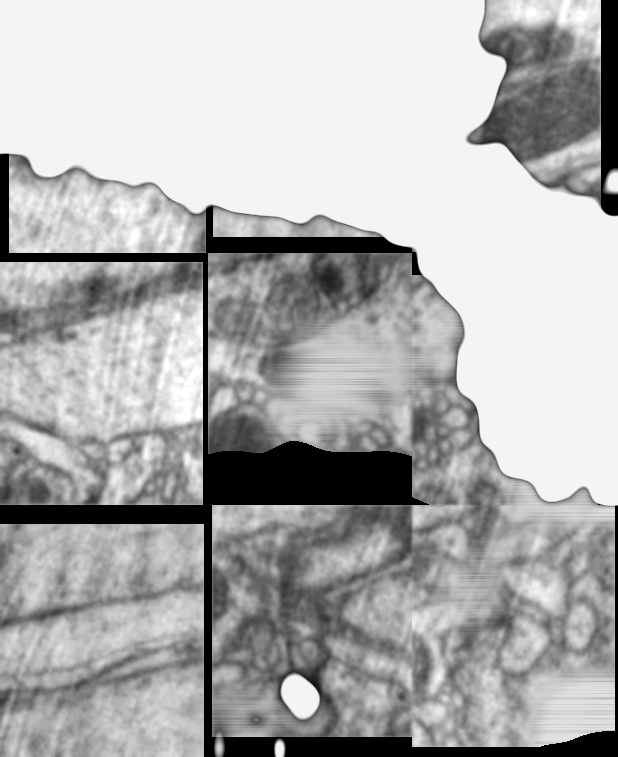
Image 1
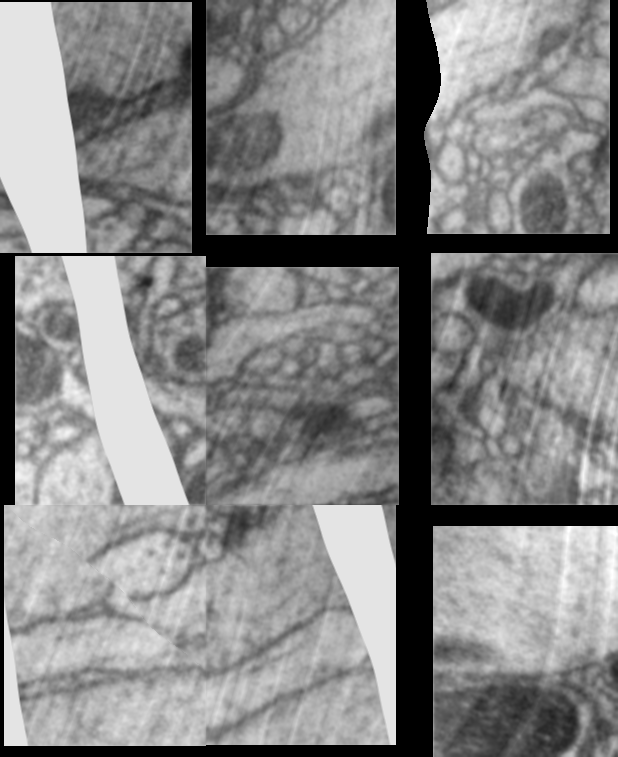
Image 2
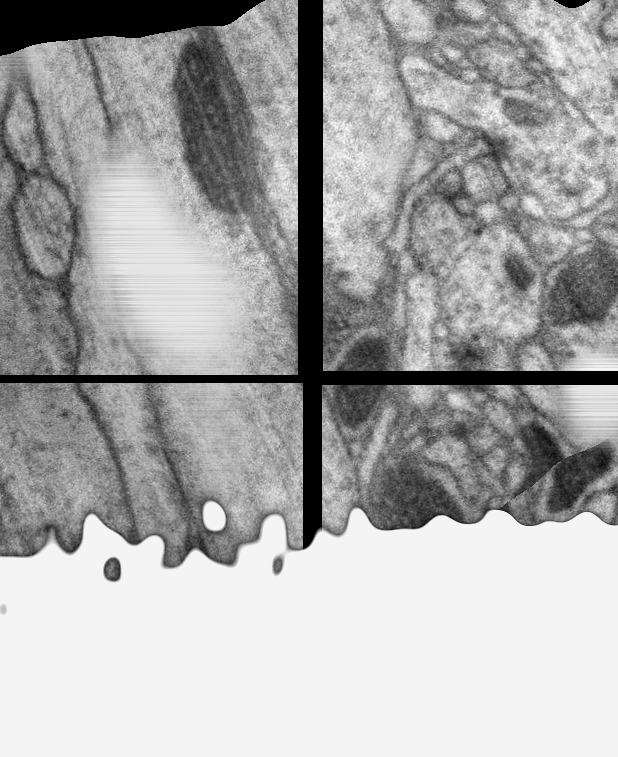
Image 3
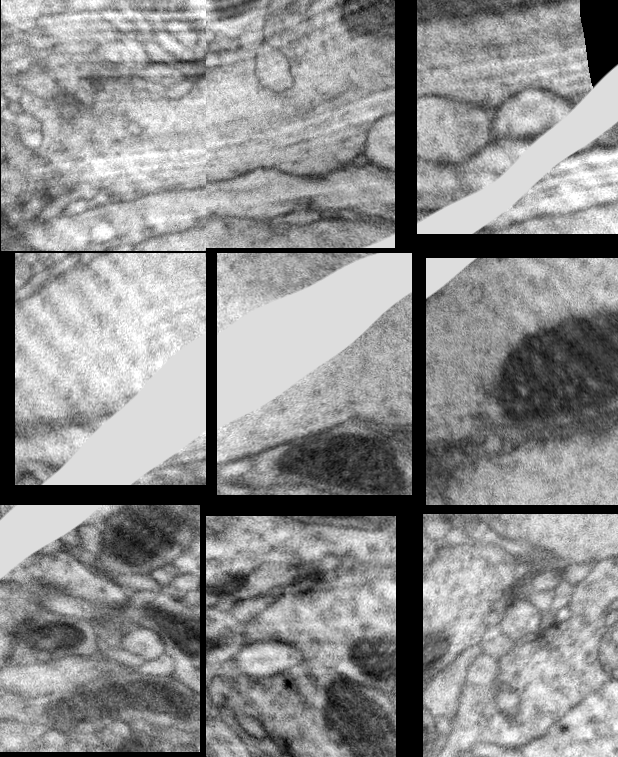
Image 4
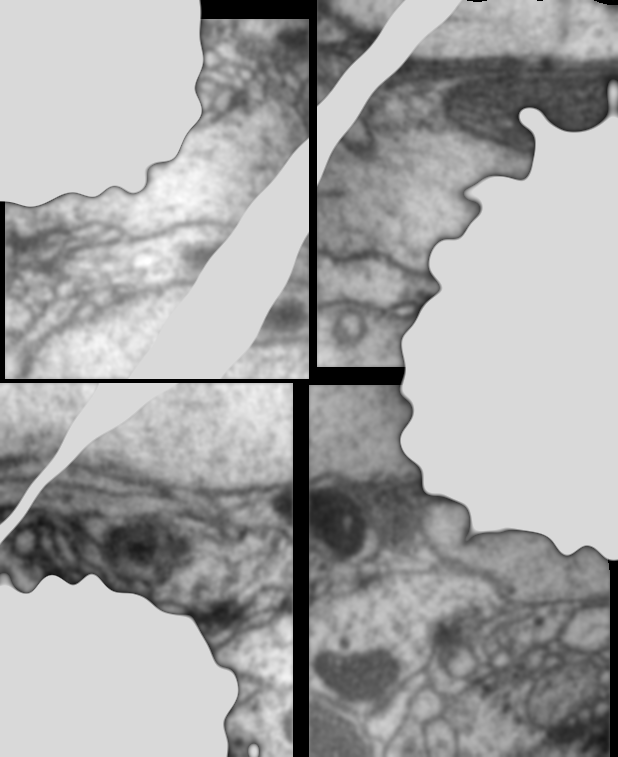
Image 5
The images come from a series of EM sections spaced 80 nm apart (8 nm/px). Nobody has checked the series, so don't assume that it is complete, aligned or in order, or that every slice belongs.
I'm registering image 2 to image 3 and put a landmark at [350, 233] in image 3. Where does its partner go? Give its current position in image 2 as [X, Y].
[143, 149]

